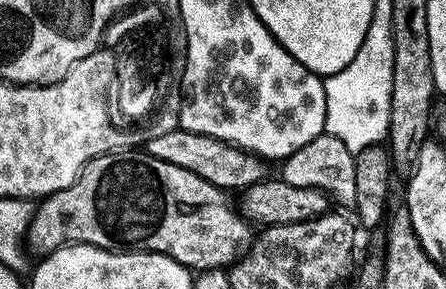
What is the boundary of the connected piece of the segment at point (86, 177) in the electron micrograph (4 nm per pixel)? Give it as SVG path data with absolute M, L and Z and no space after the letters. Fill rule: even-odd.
M114 151L92 157L74 185L63 187L42 200L29 219L28 248L30 245L40 255L48 255L65 245L97 245L114 251L162 253L193 271L228 266L234 260L237 244L248 235L250 226L234 210L234 214L229 210L226 194L175 163L167 163L144 151L129 152L133 153Z

